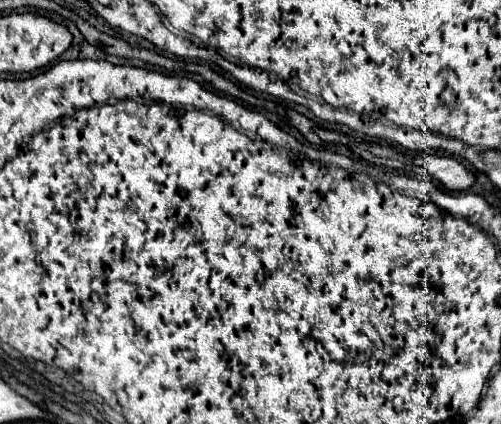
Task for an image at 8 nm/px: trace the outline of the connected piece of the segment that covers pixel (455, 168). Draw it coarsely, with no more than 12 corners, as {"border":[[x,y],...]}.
{"border":[[455,157],[413,161],[449,191],[465,191],[475,175]]}

